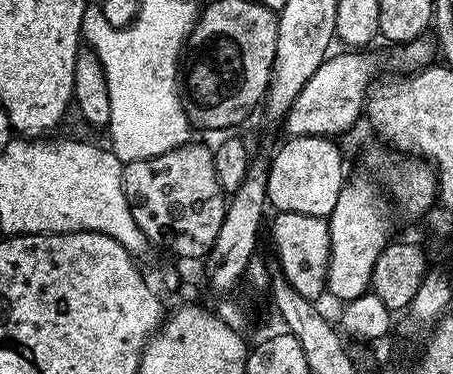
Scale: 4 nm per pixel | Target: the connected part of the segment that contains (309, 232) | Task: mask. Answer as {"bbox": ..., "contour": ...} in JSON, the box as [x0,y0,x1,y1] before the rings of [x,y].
{"bbox":[270,213,330,302],"contour":[[[278,213],[275,216],[274,226],[270,229],[270,237],[274,240],[274,249],[278,252],[278,265],[281,276],[288,279],[288,283],[292,283],[292,287],[296,287],[296,291],[300,291],[300,295],[304,295],[309,301],[317,302],[318,296],[326,293],[326,276],[328,275],[328,265],[330,263],[330,223],[325,217],[317,217],[316,215],[296,215],[295,213]]]}

